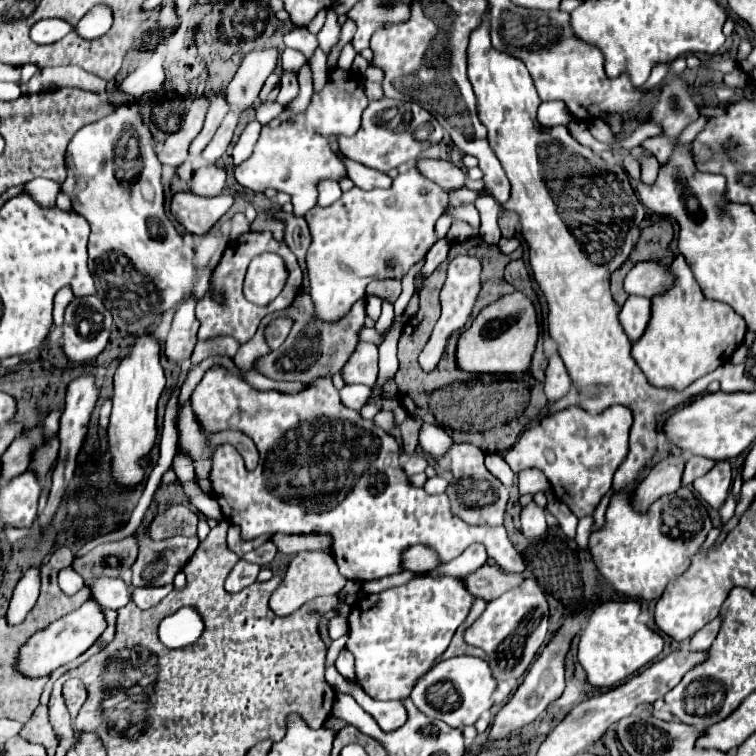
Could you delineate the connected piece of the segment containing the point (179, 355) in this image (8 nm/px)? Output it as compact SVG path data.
M194 297L187 298L176 311L172 319L172 327L168 331L166 343L164 343L164 353L170 361L182 363L192 355L194 343L196 343L196 331L198 331L198 321L194 317L194 307L196 307Z

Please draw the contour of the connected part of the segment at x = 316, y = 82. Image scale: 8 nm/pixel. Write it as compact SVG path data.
M318 47L309 61L314 92L321 91L328 81L328 69L326 66L326 55Z

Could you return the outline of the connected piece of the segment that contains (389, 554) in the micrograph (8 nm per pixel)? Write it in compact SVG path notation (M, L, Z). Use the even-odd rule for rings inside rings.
M212 367L196 385L190 403L206 437L224 429L240 429L256 441L260 451L260 463L254 471L248 471L242 463L240 469L210 469L212 491L222 507L224 519L240 527L242 539L254 539L266 533L330 533L334 537L332 551L340 573L358 583L402 573L402 553L410 545L430 545L430 549L436 549L438 557L442 557L442 563L446 563L458 557L472 543L482 543L488 557L494 559L504 571L524 571L524 559L512 547L504 527L472 527L450 513L446 493L428 495L422 487L416 489L408 485L398 461L400 445L392 435L384 433L384 445L378 443L376 433L372 441L362 441L356 437L356 433L364 433L368 429L376 431L376 427L362 421L356 411L342 405L332 379L318 379L298 395L282 395L278 391L256 391L238 375L228 373L222 367ZM336 423L340 423L338 429L346 425L348 445L334 437L334 429L328 429L328 425Z

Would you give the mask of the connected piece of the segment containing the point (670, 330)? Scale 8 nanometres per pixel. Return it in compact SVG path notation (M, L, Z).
M682 255L674 257L670 273L674 273L674 285L666 293L652 297L652 317L642 337L632 343L632 357L652 385L684 389L698 377L728 363L734 349L744 343L748 327L730 305L710 301L702 293Z

